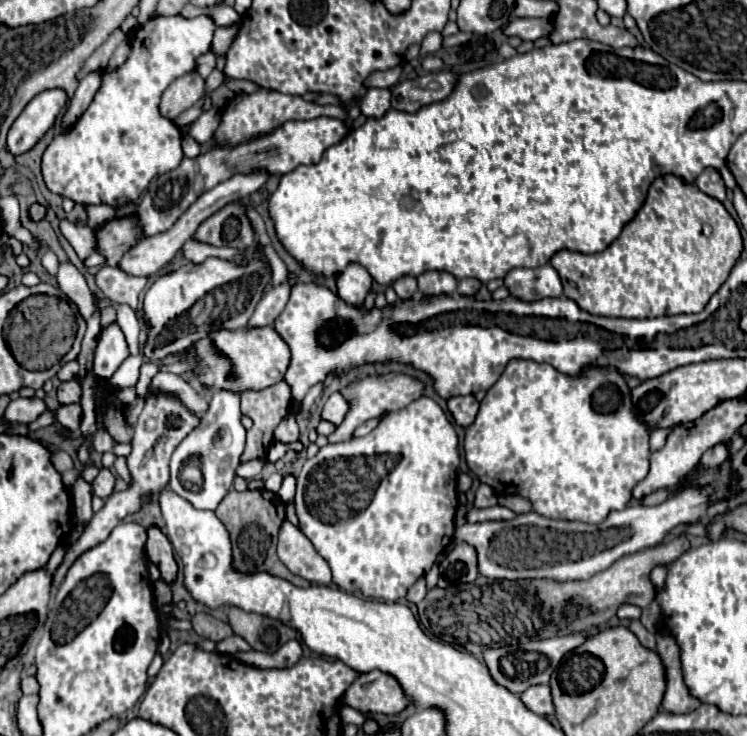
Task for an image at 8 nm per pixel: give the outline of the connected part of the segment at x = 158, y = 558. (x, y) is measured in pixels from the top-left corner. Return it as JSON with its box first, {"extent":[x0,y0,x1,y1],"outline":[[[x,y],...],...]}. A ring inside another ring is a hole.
{"extent":[146,526,178,582],"outline":[[[150,526],[148,530],[148,542],[146,542],[146,554],[150,558],[152,564],[156,564],[162,572],[162,578],[166,582],[172,582],[176,578],[178,566],[174,560],[174,552],[170,546],[170,540],[166,538],[166,534],[162,534],[160,528]]]}

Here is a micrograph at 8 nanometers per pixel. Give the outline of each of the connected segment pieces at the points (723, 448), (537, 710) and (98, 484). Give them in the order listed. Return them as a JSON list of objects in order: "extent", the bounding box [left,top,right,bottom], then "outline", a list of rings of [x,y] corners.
[{"extent":[700,442,728,468],"outline":[[[720,442],[720,444],[716,444],[716,446],[712,446],[710,450],[704,452],[700,466],[704,466],[704,468],[720,466],[726,458],[728,458],[728,442]]]},{"extent":[520,686,554,716],"outline":[[[530,686],[530,690],[520,694],[520,700],[538,716],[552,716],[554,704],[548,686]]]},{"extent":[92,468,114,498],"outline":[[[100,468],[100,474],[92,482],[92,490],[100,498],[108,498],[114,492],[114,474],[108,468]]]}]

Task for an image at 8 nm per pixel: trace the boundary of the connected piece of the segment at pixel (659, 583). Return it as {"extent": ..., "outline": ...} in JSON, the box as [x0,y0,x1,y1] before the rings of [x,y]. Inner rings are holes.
{"extent":[650,566,668,591],"outline":[[[656,566],[650,574],[651,582],[657,591],[662,590],[667,576],[668,568],[664,566]]]}

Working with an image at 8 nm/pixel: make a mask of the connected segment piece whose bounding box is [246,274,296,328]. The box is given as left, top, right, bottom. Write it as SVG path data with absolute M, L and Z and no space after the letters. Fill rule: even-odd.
M290 274L290 278L278 286L274 286L256 306L252 318L248 320L246 328L260 328L260 326L272 326L274 320L280 316L280 312L284 310L288 298L290 298L290 288L292 284L296 284L294 274Z

